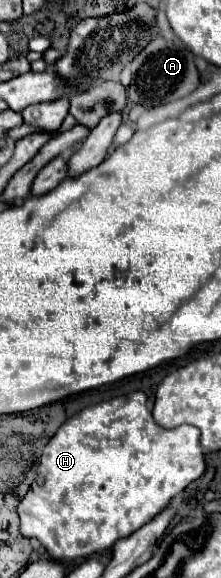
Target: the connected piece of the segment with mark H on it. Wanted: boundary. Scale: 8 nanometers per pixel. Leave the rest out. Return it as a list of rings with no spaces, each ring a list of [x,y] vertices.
[[[131,392],[127,396],[83,408],[75,416],[67,418],[43,448],[37,478],[17,508],[21,534],[37,538],[55,560],[69,562],[77,556],[89,558],[111,548],[117,540],[127,538],[145,526],[145,522],[151,522],[177,494],[197,480],[203,470],[205,460],[199,444],[199,430],[189,424],[181,424],[171,430],[157,426],[143,392]]]

